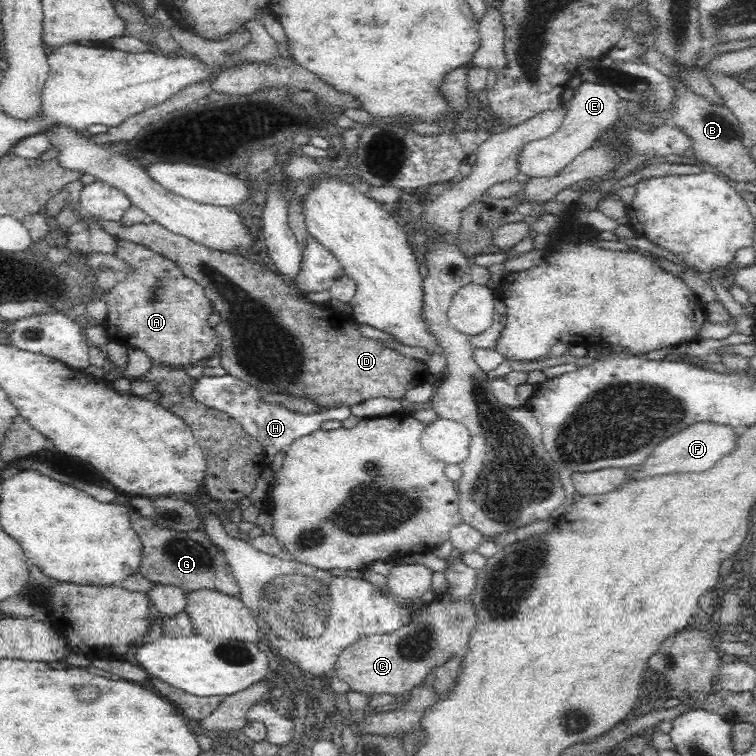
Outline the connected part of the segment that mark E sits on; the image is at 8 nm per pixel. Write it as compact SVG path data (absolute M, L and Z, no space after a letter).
M581 82L576 86L574 97L567 103L563 125L548 138L534 140L521 148L518 158L516 158L518 172L522 172L530 178L556 176L578 154L591 149L594 140L598 139L602 132L613 126L618 119L618 102L620 99L618 92L611 87Z

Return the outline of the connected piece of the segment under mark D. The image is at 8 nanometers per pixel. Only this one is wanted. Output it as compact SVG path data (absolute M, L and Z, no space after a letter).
M95 220L116 240L128 240L143 244L146 248L163 254L175 262L181 271L204 287L205 295L212 301L213 310L219 313L220 322L215 328L220 343L221 366L228 374L270 393L305 396L317 404L342 404L352 406L370 398L386 397L402 399L414 386L426 382L429 375L426 362L411 359L389 349L378 339L361 334L354 315L347 315L330 308L324 311L320 305L306 301L300 291L278 273L252 264L245 257L215 251L188 238L173 234L158 223L146 221L124 225L121 221Z

